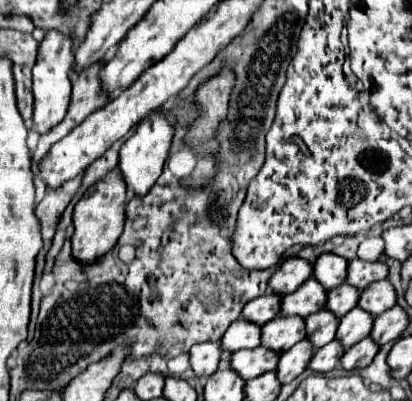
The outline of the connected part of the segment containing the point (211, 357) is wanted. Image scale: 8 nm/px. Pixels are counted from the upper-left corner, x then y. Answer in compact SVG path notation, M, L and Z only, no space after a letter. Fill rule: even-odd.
M198 343L194 345L194 349L190 349L190 363L194 373L200 379L210 377L220 363L220 355L222 355L222 347L220 343Z

